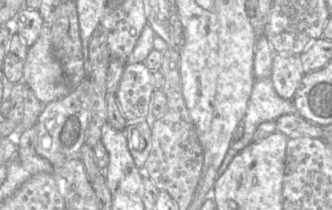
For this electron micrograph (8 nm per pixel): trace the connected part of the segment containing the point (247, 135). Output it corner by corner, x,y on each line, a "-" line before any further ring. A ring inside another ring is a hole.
271,77
255,79
247,112
242,121
243,136
232,142
218,169
217,177
225,172
238,153
253,142
253,135
261,123
276,121
282,115
296,113
293,101
283,99
278,95

